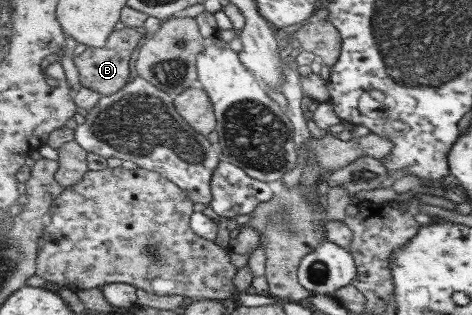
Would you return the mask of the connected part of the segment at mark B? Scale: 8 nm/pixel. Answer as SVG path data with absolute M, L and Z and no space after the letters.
M125 26L123 29L113 32L107 45L103 48L87 47L85 51L75 57L83 86L107 96L111 96L111 94L119 92L123 86L127 86L131 80L129 66L131 66L131 58L135 56L133 52L135 52L135 48L139 48L139 42L143 42L147 37L147 34L137 32L134 27Z

